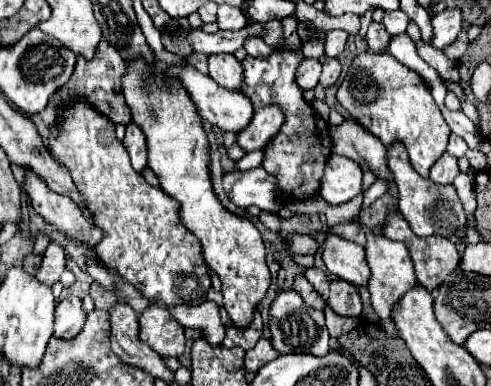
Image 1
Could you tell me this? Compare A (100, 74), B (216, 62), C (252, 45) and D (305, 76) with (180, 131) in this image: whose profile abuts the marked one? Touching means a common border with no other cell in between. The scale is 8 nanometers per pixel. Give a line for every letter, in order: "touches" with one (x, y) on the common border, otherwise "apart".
A: touches (123, 94)
B: apart
C: apart
D: apart

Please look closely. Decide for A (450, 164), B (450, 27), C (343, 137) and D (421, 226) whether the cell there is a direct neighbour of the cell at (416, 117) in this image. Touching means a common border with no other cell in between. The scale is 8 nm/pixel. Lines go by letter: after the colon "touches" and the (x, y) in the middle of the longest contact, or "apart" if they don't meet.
A: touches (435, 162)
B: apart
C: touches (368, 130)
D: touches (409, 158)

